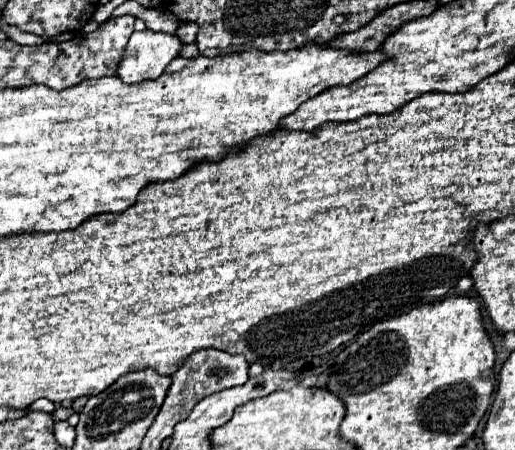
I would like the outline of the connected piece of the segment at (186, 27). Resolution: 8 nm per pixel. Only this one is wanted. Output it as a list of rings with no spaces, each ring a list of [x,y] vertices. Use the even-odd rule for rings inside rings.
[[[182,22],[177,29],[176,35],[185,43],[190,44],[196,40],[199,27],[195,22]]]

